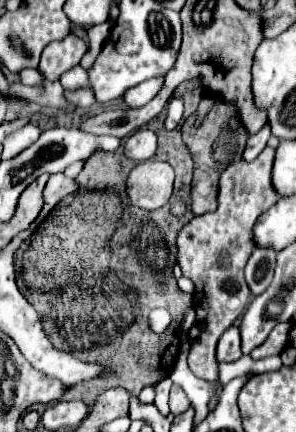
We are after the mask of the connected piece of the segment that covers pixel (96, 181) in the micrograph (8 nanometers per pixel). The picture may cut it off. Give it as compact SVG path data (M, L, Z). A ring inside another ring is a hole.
M123 149L117 151L97 151L85 163L93 169L93 197L83 193L79 197L69 197L47 217L47 221L25 241L17 251L17 285L27 301L35 307L41 317L45 335L49 341L61 349L69 351L81 361L105 361L117 373L109 379L95 379L89 383L73 385L61 397L63 401L79 399L85 405L93 405L97 395L109 387L125 387L129 393L139 395L139 391L147 385L155 385L163 377L167 377L175 365L175 357L179 353L179 323L183 313L193 305L193 297L189 293L179 291L177 279L173 277L173 267L177 263L177 233L195 217L193 213L185 213L183 217L173 217L171 213L155 213L155 223L145 223L147 213L133 213L129 207L129 197L125 189L125 181L129 171L133 169L129 159L123 155ZM127 245L129 255L119 257L115 249ZM155 307L165 307L171 313L171 325L163 333L155 333L149 327L149 311Z

